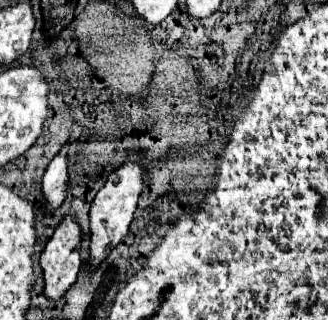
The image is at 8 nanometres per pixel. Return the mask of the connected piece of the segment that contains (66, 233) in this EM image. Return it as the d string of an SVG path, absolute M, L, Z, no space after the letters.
M66 216L56 228L54 236L48 240L44 252L40 254L40 266L44 272L42 294L50 300L60 300L66 290L76 282L80 272L80 240L82 232L74 216Z

